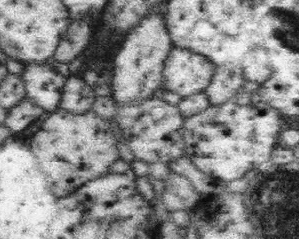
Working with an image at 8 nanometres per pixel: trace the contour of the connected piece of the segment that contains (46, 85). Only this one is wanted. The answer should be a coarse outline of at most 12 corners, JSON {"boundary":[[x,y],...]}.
{"boundary":[[53,63],[16,70],[27,98],[58,109],[66,73]]}

